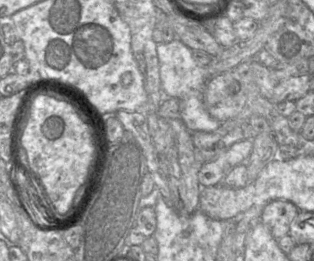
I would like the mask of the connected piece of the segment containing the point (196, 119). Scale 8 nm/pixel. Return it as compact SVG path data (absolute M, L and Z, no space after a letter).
M175 38L169 43L156 46L159 60L159 76L162 92L169 97L177 98L180 103L180 119L190 132L217 130L222 122L210 116L203 102L203 94L207 81L207 68L199 65L193 57L192 50Z

